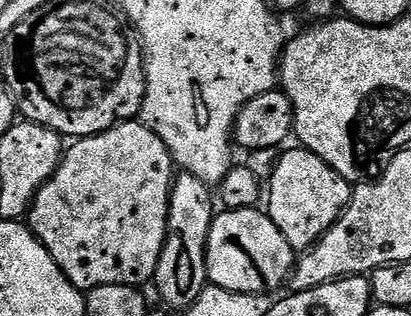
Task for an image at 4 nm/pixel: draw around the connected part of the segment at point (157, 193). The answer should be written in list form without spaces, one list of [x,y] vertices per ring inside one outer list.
[[[140,121],[118,123],[116,127],[107,129],[103,133],[76,140],[72,145],[74,147],[70,151],[68,148],[64,152],[61,166],[57,168],[57,172],[42,185],[40,193],[33,198],[33,206],[29,208],[27,216],[27,226],[37,236],[38,241],[48,249],[53,260],[61,266],[61,272],[76,285],[78,291],[88,293],[95,287],[106,287],[107,285],[140,288],[141,283],[147,282],[148,279],[150,282],[156,276],[159,257],[163,253],[163,245],[169,235],[169,202],[175,178],[173,156],[169,154],[164,141],[150,127],[146,127]]]

